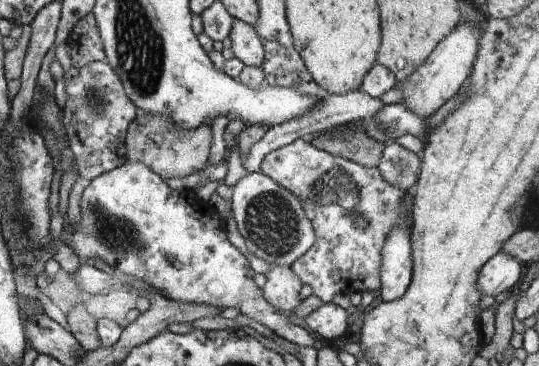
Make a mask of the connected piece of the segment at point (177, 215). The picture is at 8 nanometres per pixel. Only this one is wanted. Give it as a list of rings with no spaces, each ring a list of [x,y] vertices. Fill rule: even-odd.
[[[127,160],[119,167],[85,182],[80,201],[81,221],[78,224],[69,223],[60,236],[60,240],[64,240],[74,250],[80,262],[100,258],[116,271],[150,284],[156,291],[162,292],[164,298],[176,302],[207,304],[221,310],[236,308],[240,314],[252,318],[296,346],[318,347],[318,340],[308,330],[292,323],[288,316],[267,300],[263,288],[255,282],[256,274],[247,258],[240,256],[240,252],[228,242],[224,224],[218,212],[210,208],[209,202],[202,204],[198,196],[188,196],[184,191],[168,187],[164,178],[148,165]]]

